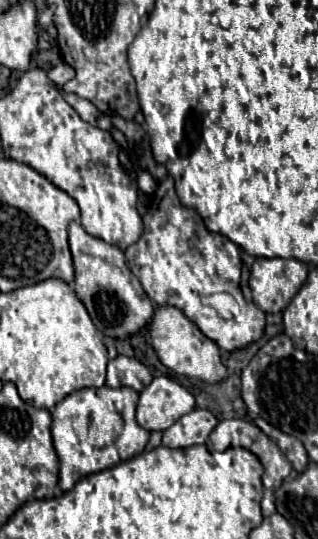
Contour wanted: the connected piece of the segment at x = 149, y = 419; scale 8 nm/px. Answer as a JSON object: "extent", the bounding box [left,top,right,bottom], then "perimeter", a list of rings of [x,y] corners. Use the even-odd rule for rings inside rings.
{"extent":[137,376,195,430],"perimeter":[[[167,376],[153,378],[139,394],[137,422],[145,430],[167,430],[183,414],[195,408],[195,398],[175,380]]]}

